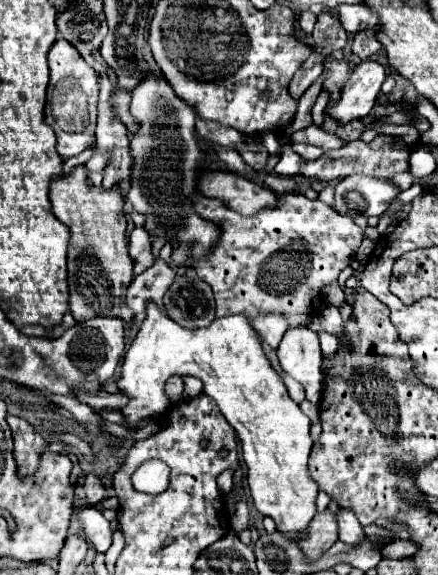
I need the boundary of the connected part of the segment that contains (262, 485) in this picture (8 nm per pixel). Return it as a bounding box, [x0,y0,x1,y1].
[118,301,318,541]

